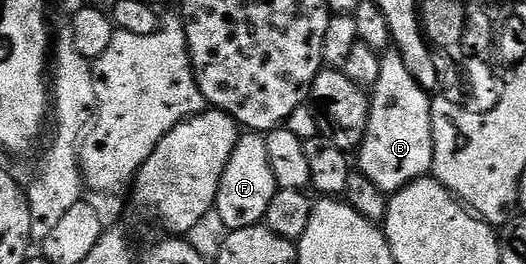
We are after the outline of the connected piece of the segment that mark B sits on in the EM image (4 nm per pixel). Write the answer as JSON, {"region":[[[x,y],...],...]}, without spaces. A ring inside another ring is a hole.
{"region":[[[395,51],[381,56],[378,83],[370,90],[368,126],[358,156],[359,172],[364,173],[386,194],[393,194],[419,177],[432,173],[432,97],[416,82],[406,63]]]}

